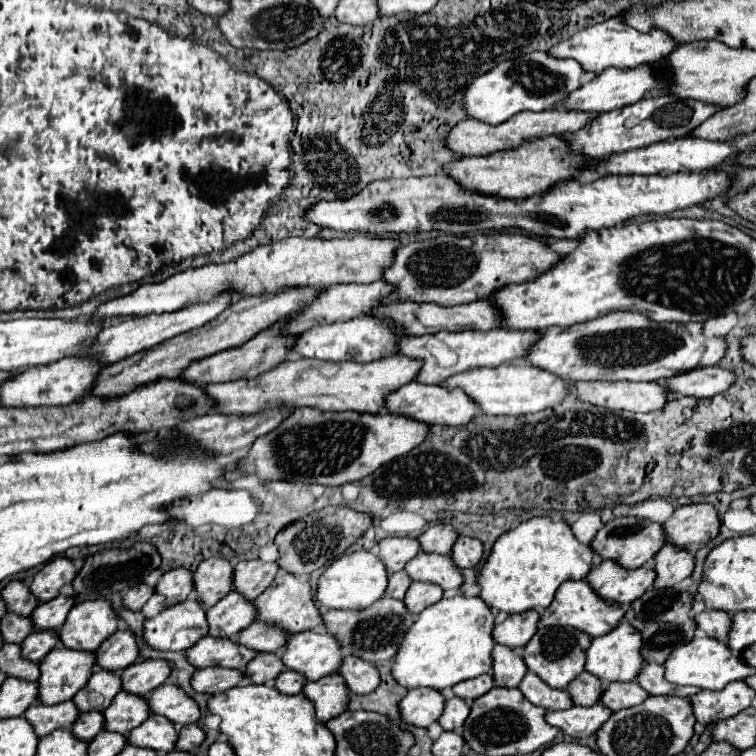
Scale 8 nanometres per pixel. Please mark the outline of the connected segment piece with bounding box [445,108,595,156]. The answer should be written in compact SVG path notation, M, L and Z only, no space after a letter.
M541 110L541 112L519 112L517 116L513 116L513 120L507 120L505 124L499 126L489 126L485 122L479 120L461 120L459 124L455 124L447 136L445 136L445 146L459 154L459 156L487 156L499 150L511 150L517 148L525 138L543 138L543 136L551 136L551 134L565 134L565 132L575 132L577 128L583 128L585 124L589 124L595 118L595 114L591 112L563 112L563 110Z

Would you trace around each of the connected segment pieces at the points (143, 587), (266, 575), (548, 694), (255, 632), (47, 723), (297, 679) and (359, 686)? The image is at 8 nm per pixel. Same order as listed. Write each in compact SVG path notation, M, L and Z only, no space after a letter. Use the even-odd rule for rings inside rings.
M139 584L135 588L131 588L125 596L123 596L123 602L127 608L131 610L141 610L143 604L153 596L153 588L147 586L147 584Z
M245 560L235 566L233 574L233 586L237 592L241 592L247 600L255 600L269 584L275 580L279 572L277 562L261 562L261 560Z
M527 672L525 678L521 680L519 684L523 696L535 704L535 706L541 706L545 710L565 710L569 706L573 706L573 700L569 700L569 692L565 690L555 690L555 688L549 688L537 674L533 672Z
M255 622L239 634L239 644L245 644L257 652L281 654L281 644L289 640L289 636L281 636L281 632L285 632L285 628L277 628L277 624L273 624L273 628L265 628L265 624Z
M73 700L61 702L55 706L47 704L33 704L27 712L25 718L33 724L37 736L47 736L49 732L57 728L73 728L73 720L77 720L81 712L75 708Z
M287 668L283 670L277 680L275 680L275 688L279 692L285 692L285 694L299 694L305 686L305 676L297 676L297 672L289 672ZM285 672L285 674L283 674Z
M345 656L339 672L355 694L369 694L381 684L379 668L367 660L357 660L357 656Z

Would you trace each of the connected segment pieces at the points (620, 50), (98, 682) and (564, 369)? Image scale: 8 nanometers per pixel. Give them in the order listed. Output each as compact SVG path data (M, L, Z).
M609 18L601 24L589 26L581 32L577 32L575 36L557 42L555 46L551 46L547 52L551 56L557 56L559 60L563 58L573 58L577 60L587 74L601 74L605 68L637 68L641 64L653 64L655 60L667 56L673 48L677 46L677 42L673 42L665 32L661 30L653 30L649 34L641 34L635 28L621 24L619 18Z
M97 670L89 678L87 686L75 694L75 704L81 712L99 710L103 712L113 702L113 696L121 692L121 678L115 672Z
M613 312L609 316L601 316L597 320L589 320L585 324L573 324L569 328L547 328L539 340L533 344L533 348L527 352L525 360L541 370L555 372L565 382L575 380L645 380L645 382L657 382L665 380L695 368L703 366L715 366L725 354L725 340L723 338L707 338L701 332L701 324L675 324L675 322L653 322L647 320L647 316L641 316L637 312Z

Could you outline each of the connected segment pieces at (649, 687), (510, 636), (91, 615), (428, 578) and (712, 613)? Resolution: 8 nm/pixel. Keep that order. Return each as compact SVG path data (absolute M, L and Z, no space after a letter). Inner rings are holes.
M645 664L641 674L637 676L637 684L641 684L649 694L673 694L673 696L693 696L699 690L687 686L675 686L665 680L665 666L663 664Z
M537 610L519 612L517 616L509 616L505 622L501 622L501 624L495 626L493 638L495 638L497 644L507 644L513 650L519 650L537 632L539 618L541 618L541 614Z
M85 600L77 604L59 630L61 644L75 650L97 650L101 642L117 632L119 616L107 600Z
M421 552L405 566L405 572L413 580L439 584L443 590L459 590L463 584L463 574L449 556Z
M705 610L705 612L695 616L695 622L697 622L699 630L703 630L707 636L723 640L723 642L727 642L729 628L733 624L731 616L727 612L721 612L721 610Z

